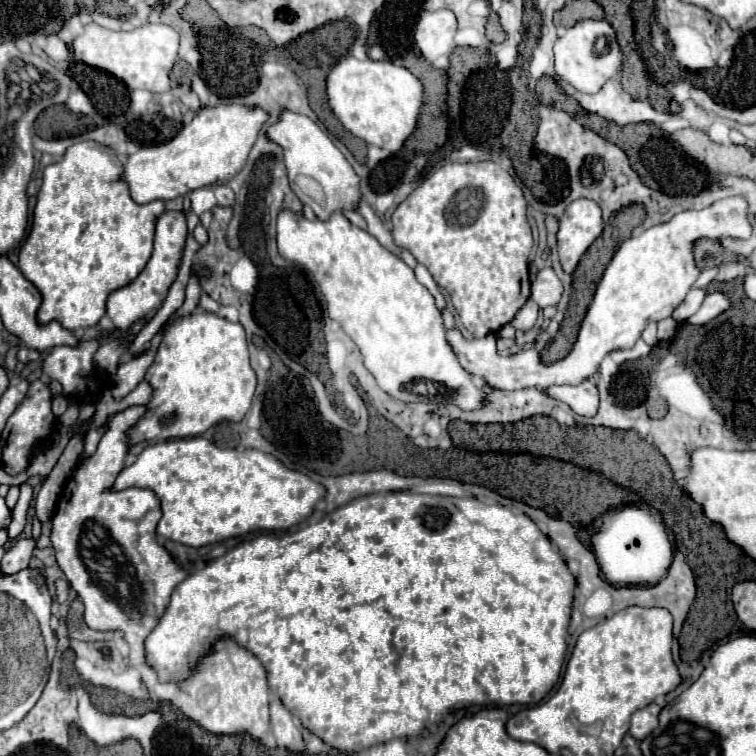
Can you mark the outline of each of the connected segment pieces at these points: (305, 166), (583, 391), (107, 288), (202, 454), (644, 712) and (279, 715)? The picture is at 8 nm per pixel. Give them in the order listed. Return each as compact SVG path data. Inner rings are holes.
M282 110L282 116L278 124L272 124L268 128L268 136L284 148L284 162L288 168L288 178L290 178L290 188L292 192L300 198L304 206L310 206L320 220L328 220L332 212L336 210L358 210L358 202L362 200L360 192L360 176L354 172L350 162L344 158L344 154L336 148L336 144L330 140L328 134L324 134L318 124L314 124L308 116L304 114L294 114L288 110ZM302 180L310 180L310 186L302 186Z
M590 380L576 386L550 386L546 394L566 402L580 416L594 416L598 410L598 388Z
M94 140L72 144L62 160L46 166L30 232L18 251L20 272L42 294L42 306L38 310L40 322L58 320L66 330L72 332L94 326L106 312L108 294L132 282L150 260L154 224L164 212L164 202L154 200L148 204L136 204L122 172L124 164L118 154L110 146Z
M202 436L194 438L176 438L152 444L144 448L138 460L126 466L114 484L114 490L122 488L150 488L156 492L162 504L162 520L158 522L158 534L182 542L186 546L206 546L214 542L222 542L234 536L246 536L258 530L288 530L302 520L306 520L318 500L326 496L326 488L306 474L298 470L286 468L278 458L260 450L230 450L230 448L216 448Z
M652 702L650 706L646 706L642 710L636 710L630 720L630 734L636 740L644 740L658 726L660 710L662 710L662 706L658 706L656 702Z
M272 698L270 702L270 728L276 738L278 746L284 746L292 752L304 752L304 740L300 730L294 724L292 714L284 708L284 704L278 698Z

